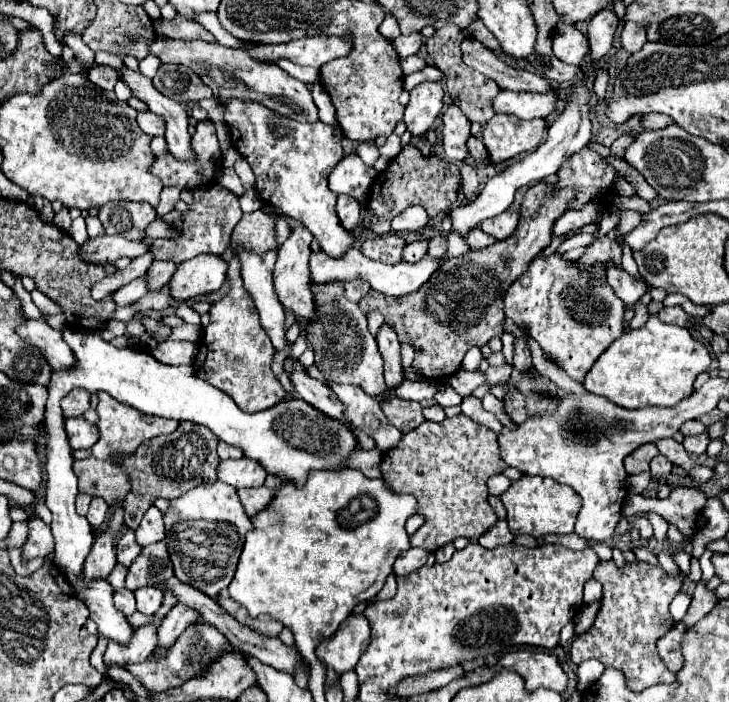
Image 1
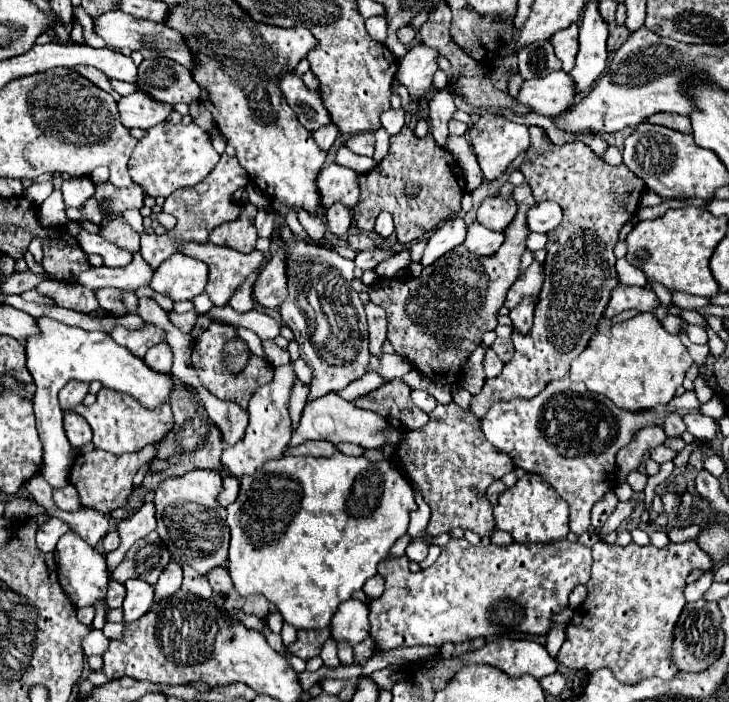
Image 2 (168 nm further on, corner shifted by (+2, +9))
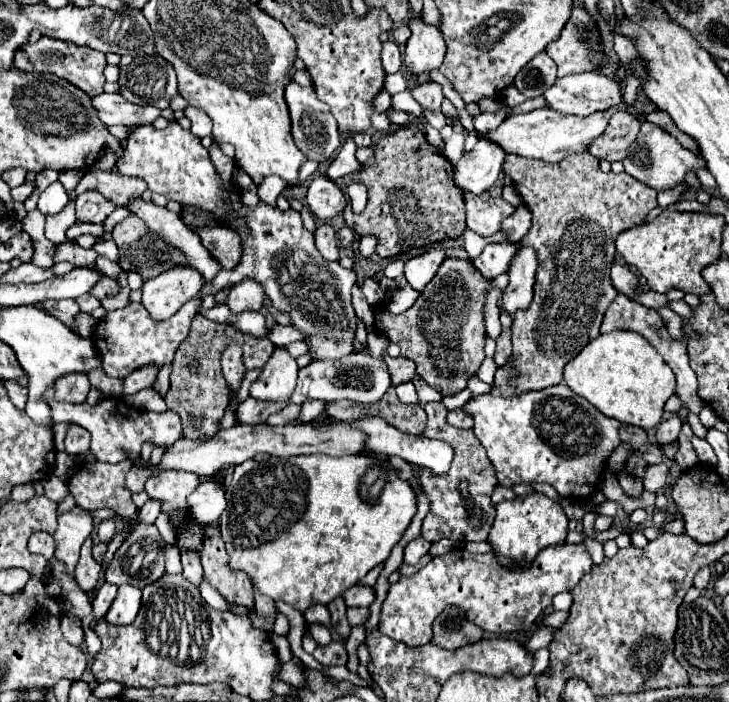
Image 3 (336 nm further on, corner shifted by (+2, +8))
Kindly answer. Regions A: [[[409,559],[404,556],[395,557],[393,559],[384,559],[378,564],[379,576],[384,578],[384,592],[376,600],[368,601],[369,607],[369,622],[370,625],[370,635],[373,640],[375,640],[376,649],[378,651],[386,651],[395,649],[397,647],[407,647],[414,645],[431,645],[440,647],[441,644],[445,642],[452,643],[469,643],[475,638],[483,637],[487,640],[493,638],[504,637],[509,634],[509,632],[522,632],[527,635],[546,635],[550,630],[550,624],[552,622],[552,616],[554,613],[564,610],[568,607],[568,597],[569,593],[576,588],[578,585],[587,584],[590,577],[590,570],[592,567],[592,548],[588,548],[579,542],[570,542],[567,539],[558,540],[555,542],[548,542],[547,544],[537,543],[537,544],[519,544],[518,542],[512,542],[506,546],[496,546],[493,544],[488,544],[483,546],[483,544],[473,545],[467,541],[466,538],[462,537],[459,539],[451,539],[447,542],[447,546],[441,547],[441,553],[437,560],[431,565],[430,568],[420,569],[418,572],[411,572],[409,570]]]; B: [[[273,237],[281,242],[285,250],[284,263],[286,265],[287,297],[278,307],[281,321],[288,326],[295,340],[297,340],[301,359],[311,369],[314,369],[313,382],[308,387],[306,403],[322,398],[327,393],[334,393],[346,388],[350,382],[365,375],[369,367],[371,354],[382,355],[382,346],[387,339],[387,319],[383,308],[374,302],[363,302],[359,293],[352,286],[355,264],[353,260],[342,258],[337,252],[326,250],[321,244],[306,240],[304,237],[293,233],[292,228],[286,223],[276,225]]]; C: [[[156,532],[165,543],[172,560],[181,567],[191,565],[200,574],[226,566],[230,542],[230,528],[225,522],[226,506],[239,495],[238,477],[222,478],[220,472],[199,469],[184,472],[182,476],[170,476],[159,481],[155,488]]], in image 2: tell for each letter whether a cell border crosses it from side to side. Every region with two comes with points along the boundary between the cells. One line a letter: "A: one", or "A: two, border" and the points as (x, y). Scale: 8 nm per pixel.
A: one
B: two, border (364, 305), (363, 311), (367, 324), (367, 346), (370, 354)
C: two, border (222, 478), (221, 486), (214, 499), (225, 507)

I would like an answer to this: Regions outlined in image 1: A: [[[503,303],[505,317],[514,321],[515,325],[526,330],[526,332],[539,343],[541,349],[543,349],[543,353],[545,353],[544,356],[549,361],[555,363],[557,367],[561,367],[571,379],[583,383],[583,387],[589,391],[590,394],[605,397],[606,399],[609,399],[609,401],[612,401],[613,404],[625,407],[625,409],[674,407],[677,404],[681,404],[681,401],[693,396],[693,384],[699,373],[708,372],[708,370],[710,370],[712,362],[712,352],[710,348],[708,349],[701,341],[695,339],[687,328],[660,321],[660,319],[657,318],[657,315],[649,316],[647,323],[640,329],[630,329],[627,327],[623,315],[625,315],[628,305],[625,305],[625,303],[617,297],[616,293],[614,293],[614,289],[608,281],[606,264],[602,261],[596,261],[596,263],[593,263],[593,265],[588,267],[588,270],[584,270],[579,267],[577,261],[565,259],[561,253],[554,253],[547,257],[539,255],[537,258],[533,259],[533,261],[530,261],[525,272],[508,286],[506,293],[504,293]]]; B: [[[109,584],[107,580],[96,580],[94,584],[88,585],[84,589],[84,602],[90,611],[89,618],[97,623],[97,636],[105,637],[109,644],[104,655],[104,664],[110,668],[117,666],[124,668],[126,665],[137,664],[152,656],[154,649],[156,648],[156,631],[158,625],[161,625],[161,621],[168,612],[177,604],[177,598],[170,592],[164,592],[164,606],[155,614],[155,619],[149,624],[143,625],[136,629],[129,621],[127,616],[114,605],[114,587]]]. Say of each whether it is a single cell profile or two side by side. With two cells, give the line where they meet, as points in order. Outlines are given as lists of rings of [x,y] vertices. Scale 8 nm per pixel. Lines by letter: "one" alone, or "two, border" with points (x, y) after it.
A: two, border (627, 327), (594, 361), (582, 382)
B: two, border (136, 629), (130, 641), (126, 644), (109, 642)

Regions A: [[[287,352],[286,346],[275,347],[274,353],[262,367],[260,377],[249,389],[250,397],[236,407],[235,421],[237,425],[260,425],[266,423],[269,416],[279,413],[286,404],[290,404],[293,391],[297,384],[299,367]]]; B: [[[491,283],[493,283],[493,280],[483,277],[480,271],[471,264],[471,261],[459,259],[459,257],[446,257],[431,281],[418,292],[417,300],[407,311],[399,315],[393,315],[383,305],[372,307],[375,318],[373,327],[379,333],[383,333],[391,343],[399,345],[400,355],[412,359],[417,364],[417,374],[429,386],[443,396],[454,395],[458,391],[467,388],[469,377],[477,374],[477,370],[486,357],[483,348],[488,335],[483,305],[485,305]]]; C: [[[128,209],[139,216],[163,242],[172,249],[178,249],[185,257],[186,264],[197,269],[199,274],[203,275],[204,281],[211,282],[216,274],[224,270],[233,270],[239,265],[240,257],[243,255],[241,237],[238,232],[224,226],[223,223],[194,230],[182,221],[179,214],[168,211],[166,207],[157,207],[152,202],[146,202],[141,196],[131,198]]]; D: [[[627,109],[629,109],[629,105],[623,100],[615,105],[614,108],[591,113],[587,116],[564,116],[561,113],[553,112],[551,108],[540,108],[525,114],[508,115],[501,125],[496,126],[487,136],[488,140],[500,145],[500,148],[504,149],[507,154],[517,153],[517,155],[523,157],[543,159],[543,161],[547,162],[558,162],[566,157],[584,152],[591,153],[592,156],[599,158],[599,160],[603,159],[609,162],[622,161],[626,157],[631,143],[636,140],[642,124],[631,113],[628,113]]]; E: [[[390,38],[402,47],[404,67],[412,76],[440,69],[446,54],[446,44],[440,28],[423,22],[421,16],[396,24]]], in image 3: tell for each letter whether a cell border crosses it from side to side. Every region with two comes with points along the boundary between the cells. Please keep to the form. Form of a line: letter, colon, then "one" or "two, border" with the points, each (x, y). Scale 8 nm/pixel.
A: two, border (250, 397), (253, 396), (259, 400), (279, 401), (284, 405)
B: one
C: two, border (196, 230), (202, 244), (224, 269)
D: two, border (626, 112), (621, 110), (615, 112), (610, 117), (602, 132), (587, 148), (588, 151)
E: two, border (407, 22), (410, 34), (402, 48)

